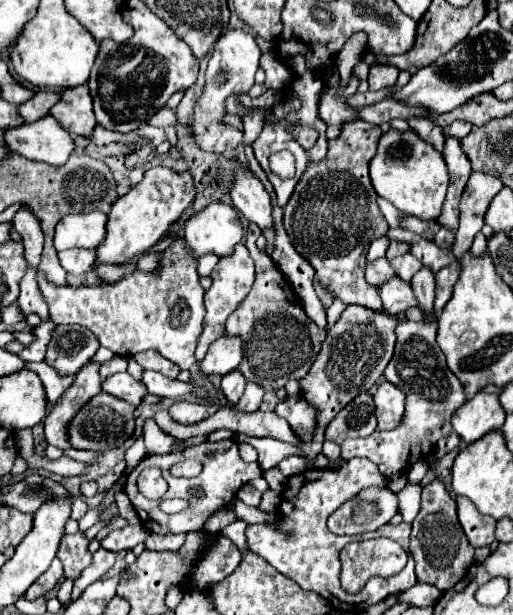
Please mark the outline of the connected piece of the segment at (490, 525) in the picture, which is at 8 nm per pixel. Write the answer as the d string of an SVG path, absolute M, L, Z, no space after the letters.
M457 497L457 513L459 513L459 523L471 541L473 547L483 547L491 545L495 539L495 519L481 515L467 497Z

